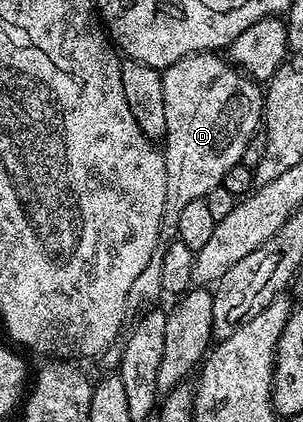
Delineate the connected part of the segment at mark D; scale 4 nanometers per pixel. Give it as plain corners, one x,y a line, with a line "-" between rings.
196,52
194,56
185,56
179,62
175,62
171,67
164,69
161,72
161,81
163,82
163,106
167,106
167,130
165,131
165,138
163,141
163,151
165,154
165,177
167,178
167,198
163,204
163,217
160,219
160,232
157,239
157,247
151,254
151,259
143,269
142,273
135,278
135,283
131,286
131,291
127,293
126,309
130,313
137,314
142,310
148,309
157,299
163,296
163,291
160,284
160,271
163,264
163,254
166,253
166,246
171,241
178,239
179,219
183,213
183,208
190,205
196,200
204,200
207,194
211,194
211,190
222,187
225,182
225,175
227,170
231,170
231,166
241,163
241,155
244,147
250,144
253,137
253,132
259,128
263,120
263,88
258,81
254,80
252,76
246,76
244,72
238,70
224,55
217,52

